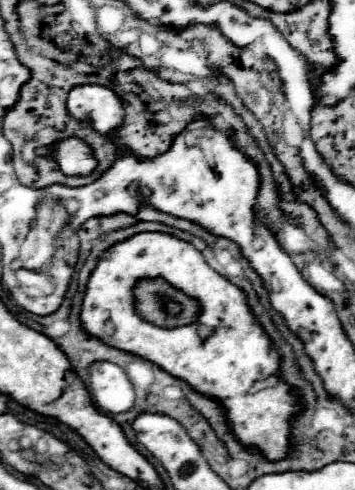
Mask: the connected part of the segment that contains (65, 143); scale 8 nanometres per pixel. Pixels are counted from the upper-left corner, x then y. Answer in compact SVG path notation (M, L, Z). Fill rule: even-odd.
M75 137L63 139L49 149L37 149L37 155L51 155L67 175L89 175L97 167L91 149Z

